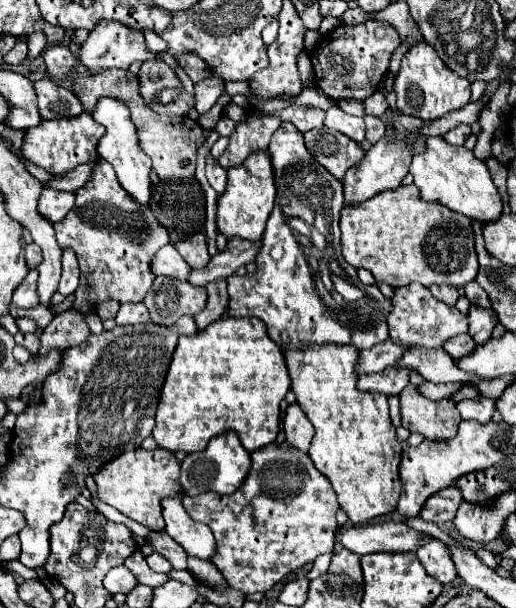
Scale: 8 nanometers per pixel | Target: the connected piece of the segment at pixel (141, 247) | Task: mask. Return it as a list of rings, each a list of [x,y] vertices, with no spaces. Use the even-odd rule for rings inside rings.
[[[102,157],[92,167],[92,175],[86,181],[86,185],[76,191],[74,209],[62,221],[58,221],[54,229],[56,229],[58,245],[62,249],[66,247],[74,249],[78,263],[80,263],[82,281],[80,281],[80,287],[76,289],[76,303],[74,303],[74,309],[80,313],[92,311],[94,303],[106,297],[116,299],[120,303],[126,303],[126,301],[140,303],[154,281],[154,275],[148,269],[148,261],[152,261],[154,253],[162,245],[168,243],[168,231],[156,221],[156,217],[152,215],[148,207],[136,205],[136,201],[132,201],[132,197],[128,197],[128,193],[120,189],[120,183],[116,181],[116,173],[112,173],[112,165],[108,165],[108,161],[104,161]]]

